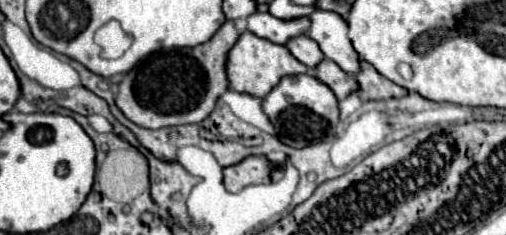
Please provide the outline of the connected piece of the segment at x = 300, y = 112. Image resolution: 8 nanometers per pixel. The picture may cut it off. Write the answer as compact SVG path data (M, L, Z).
M287 75L283 77L269 95L263 99L263 113L269 117L277 131L277 139L293 149L303 149L309 145L317 145L325 139L329 129L335 129L339 123L337 97L333 91L317 81L313 75Z

